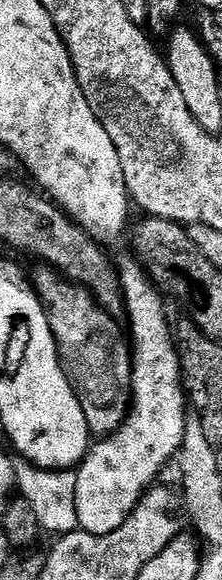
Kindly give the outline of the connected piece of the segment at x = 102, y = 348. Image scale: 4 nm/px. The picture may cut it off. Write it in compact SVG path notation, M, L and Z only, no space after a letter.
M46 265L36 266L35 279L33 275L33 290L42 301L47 311L47 320L59 347L59 363L71 383L79 403L85 413L85 421L89 421L92 436L110 437L119 430L119 426L127 419L131 406L131 352L125 331L118 327L116 316L104 311L95 301L95 296L86 287L64 279L57 271Z

